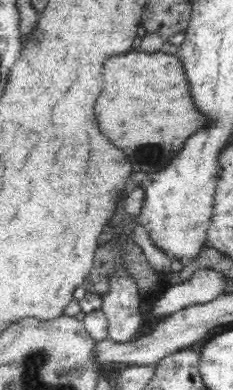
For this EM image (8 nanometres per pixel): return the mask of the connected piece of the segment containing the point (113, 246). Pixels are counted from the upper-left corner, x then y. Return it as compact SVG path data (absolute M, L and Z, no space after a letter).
M127 234L115 236L103 246L97 247L92 271L85 277L83 288L86 292L98 293L100 295L108 293L108 287L110 287L108 279L110 279L110 275L114 271L123 271L131 275L131 278L135 280L136 285L139 287L139 296L142 302L155 302L173 281L171 278L162 280L162 276L150 266L146 255L142 252L142 248L134 242L133 236Z

